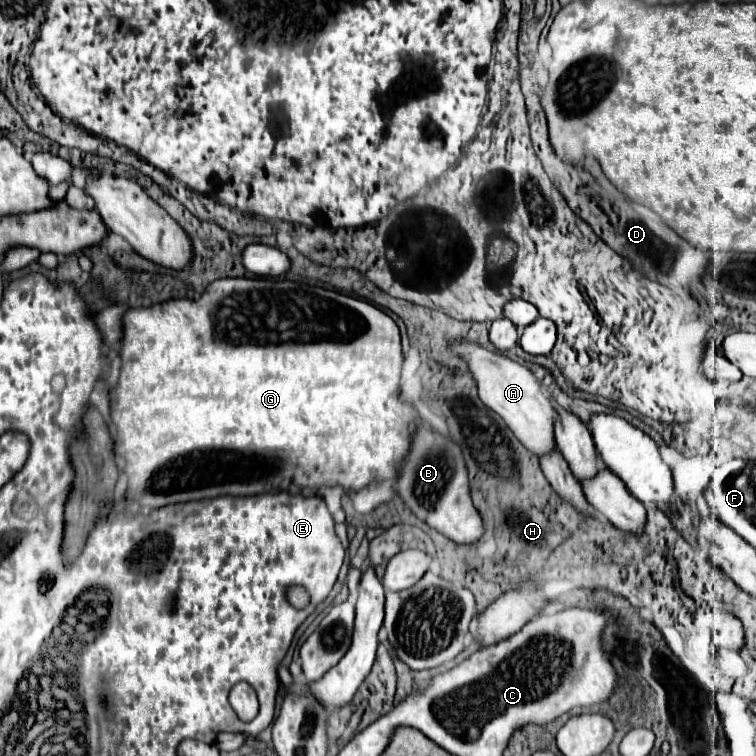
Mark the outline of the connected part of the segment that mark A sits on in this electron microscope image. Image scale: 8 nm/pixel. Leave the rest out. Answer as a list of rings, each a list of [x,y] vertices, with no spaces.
[[[458,341],[452,345],[452,349],[464,357],[468,361],[468,367],[478,383],[478,395],[480,401],[490,407],[492,411],[496,411],[506,425],[512,429],[512,433],[518,437],[518,441],[536,457],[548,455],[556,441],[554,441],[554,423],[556,423],[556,407],[554,403],[540,391],[540,383],[534,377],[534,373],[512,361],[506,355],[500,353],[492,353],[486,351],[474,343],[466,343],[466,341]]]

